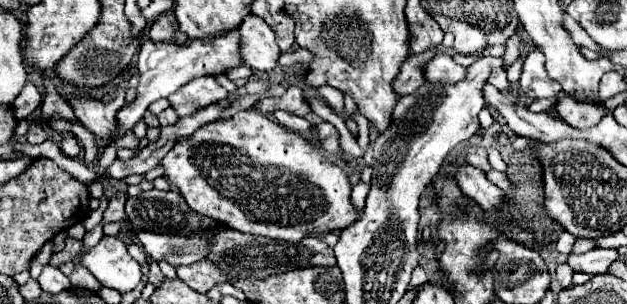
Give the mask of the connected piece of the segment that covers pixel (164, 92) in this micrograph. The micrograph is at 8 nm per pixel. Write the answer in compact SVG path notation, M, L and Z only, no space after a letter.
M231 31L231 33L223 33L219 37L205 37L205 39L187 39L183 45L175 45L175 43L153 43L153 41L143 41L141 51L137 55L137 69L141 73L141 81L137 85L137 99L133 103L125 103L123 109L119 109L117 113L117 121L119 121L119 129L115 131L115 137L109 137L107 141L103 141L101 149L111 145L115 139L123 137L127 131L131 131L143 117L145 109L161 99L167 97L171 93L175 93L181 85L185 85L187 81L195 79L195 77L203 77L203 75L215 75L215 73L225 73L231 67L241 65L241 55L239 55L239 31Z

